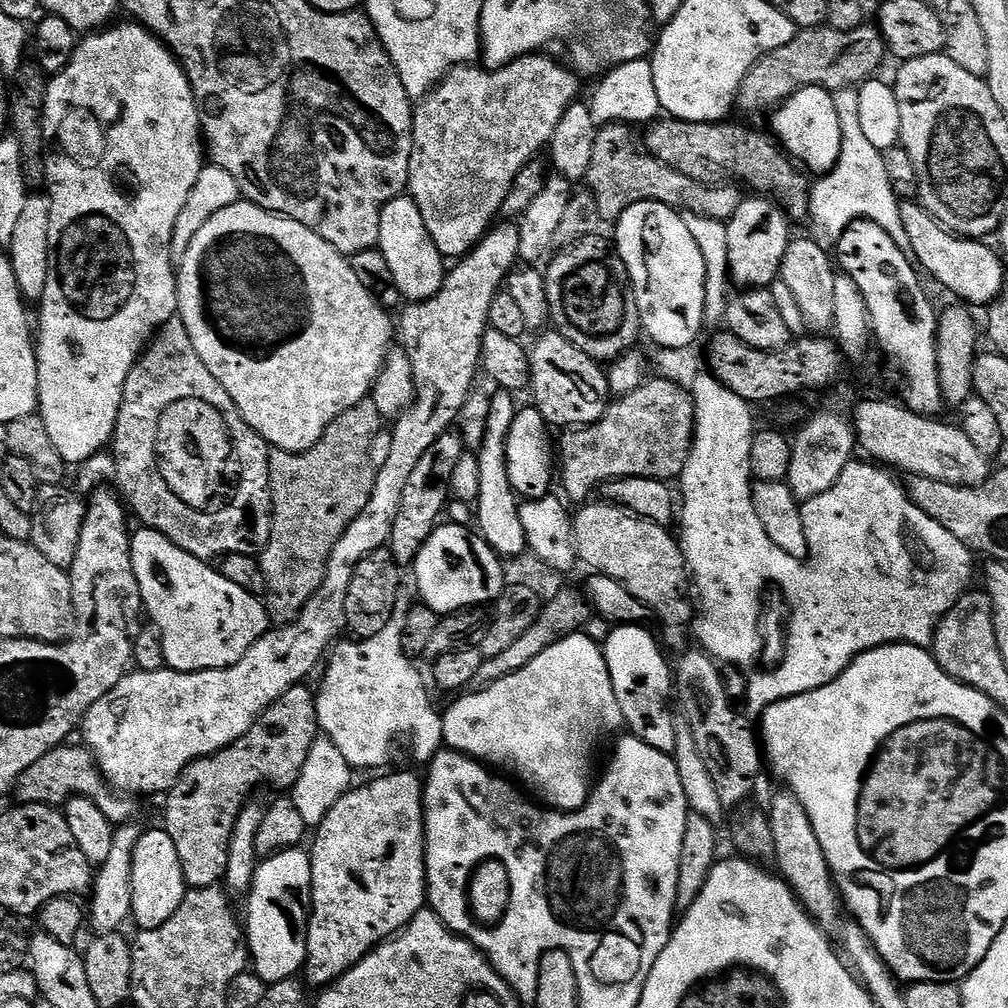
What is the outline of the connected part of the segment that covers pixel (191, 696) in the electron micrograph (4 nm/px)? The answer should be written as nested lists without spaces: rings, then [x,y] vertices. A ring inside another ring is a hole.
[[[500,222],[495,225],[490,231],[484,235],[483,240],[459,261],[460,264],[456,269],[449,271],[444,277],[444,285],[442,290],[438,290],[438,294],[434,294],[434,298],[429,300],[418,300],[409,303],[407,307],[399,313],[398,316],[398,340],[402,345],[404,352],[408,355],[410,360],[410,370],[414,370],[414,390],[416,391],[416,398],[412,405],[403,412],[395,421],[394,427],[391,429],[392,441],[390,442],[390,458],[386,458],[386,463],[382,467],[376,469],[376,485],[372,491],[370,502],[366,502],[366,510],[362,510],[362,514],[358,514],[358,518],[354,518],[354,522],[350,522],[350,526],[342,534],[342,538],[338,538],[338,542],[334,546],[334,550],[330,554],[330,562],[326,566],[326,578],[322,578],[322,586],[318,586],[318,590],[314,594],[314,598],[310,598],[310,602],[306,602],[306,606],[298,614],[298,618],[293,624],[286,624],[283,626],[273,627],[271,630],[264,633],[262,638],[258,638],[258,642],[254,642],[254,646],[250,646],[250,650],[246,650],[246,654],[237,664],[231,664],[228,668],[215,668],[214,670],[202,670],[201,672],[177,672],[176,669],[170,667],[163,667],[156,672],[142,672],[139,670],[129,671],[118,682],[118,686],[114,686],[114,690],[110,690],[102,698],[98,698],[98,702],[94,702],[94,706],[90,706],[90,710],[84,715],[82,721],[82,731],[84,733],[84,743],[92,757],[96,759],[96,764],[100,767],[100,772],[104,779],[108,781],[111,788],[118,792],[123,792],[133,798],[141,798],[140,796],[152,796],[155,792],[166,794],[175,786],[176,780],[183,774],[184,768],[193,764],[195,760],[199,760],[202,756],[209,756],[218,750],[222,750],[226,746],[230,746],[234,742],[238,742],[238,738],[242,738],[252,727],[254,722],[258,722],[258,718],[267,710],[274,702],[278,702],[278,698],[282,698],[282,694],[286,694],[286,690],[290,690],[296,684],[305,683],[309,678],[308,675],[316,668],[316,663],[325,659],[326,653],[337,643],[339,632],[342,633],[346,628],[346,594],[350,594],[350,582],[354,578],[354,570],[358,566],[358,562],[362,562],[362,558],[373,556],[376,552],[381,551],[387,545],[390,538],[390,530],[394,530],[394,517],[398,515],[398,506],[402,506],[402,490],[406,490],[406,481],[410,479],[410,473],[413,472],[414,466],[418,466],[418,458],[422,458],[422,454],[426,454],[426,450],[430,450],[430,446],[434,446],[434,442],[438,442],[438,438],[443,432],[449,431],[453,427],[454,422],[457,423],[461,419],[461,413],[464,410],[464,404],[467,403],[468,397],[473,391],[473,387],[478,380],[478,373],[481,371],[482,365],[480,362],[480,347],[482,346],[482,338],[484,333],[488,331],[490,325],[488,322],[488,315],[490,314],[490,302],[494,302],[494,298],[505,287],[509,274],[517,267],[520,260],[520,230],[515,223]]]

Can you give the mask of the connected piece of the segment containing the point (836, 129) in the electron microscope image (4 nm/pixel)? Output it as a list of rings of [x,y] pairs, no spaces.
[[[818,86],[803,88],[779,105],[774,115],[772,128],[776,131],[775,139],[793,161],[799,162],[809,173],[823,174],[834,170],[842,150],[842,128],[833,93]]]

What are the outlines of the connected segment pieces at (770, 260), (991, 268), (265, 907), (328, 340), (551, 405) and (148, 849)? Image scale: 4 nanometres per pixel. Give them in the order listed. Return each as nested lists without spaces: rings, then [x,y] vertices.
[[[759,194],[741,199],[738,210],[726,221],[728,233],[726,234],[726,250],[728,251],[728,275],[733,285],[741,284],[739,287],[744,290],[764,290],[776,283],[780,275],[782,258],[786,258],[788,245],[794,239],[794,233],[791,232],[790,221],[783,211],[771,199],[765,198]]]
[[[918,202],[901,203],[900,217],[902,226],[906,226],[906,238],[910,238],[910,252],[915,263],[925,273],[928,271],[946,291],[953,292],[957,301],[968,306],[988,306],[1000,295],[1006,286],[1006,280],[1004,264],[999,260],[1001,257],[995,247],[987,248],[984,245],[987,243],[979,239],[965,238],[949,232]]]
[[[303,847],[261,859],[252,876],[248,899],[246,943],[250,964],[265,985],[291,980],[304,967],[308,914],[312,906],[312,857]]]
[[[243,198],[234,206],[226,206],[226,210],[218,210],[218,214],[214,214],[214,218],[210,218],[210,222],[206,222],[198,234],[194,234],[194,242],[190,242],[186,254],[179,257],[176,268],[176,310],[190,334],[190,342],[194,342],[194,350],[198,350],[198,358],[206,362],[206,370],[210,370],[226,394],[230,394],[245,425],[249,429],[252,427],[265,440],[265,445],[273,444],[273,449],[282,452],[310,450],[326,434],[330,422],[334,422],[338,414],[369,399],[372,385],[376,383],[384,360],[394,344],[394,320],[388,317],[391,316],[389,309],[383,308],[372,297],[370,290],[362,286],[358,274],[354,274],[349,257],[334,250],[326,238],[302,226],[302,222],[294,222],[289,216],[279,216],[277,212],[268,212]]]
[[[541,331],[535,340],[536,345],[531,345],[528,358],[532,367],[530,393],[536,399],[533,400],[534,406],[542,414],[542,418],[553,429],[560,428],[559,430],[586,428],[600,421],[610,403],[605,369],[558,331]]]
[[[156,826],[149,830],[141,831],[138,838],[138,846],[134,846],[134,858],[132,859],[132,914],[131,919],[136,920],[136,928],[140,930],[155,930],[166,923],[182,906],[186,885],[182,874],[182,862],[178,858],[178,850],[174,846],[174,838],[165,832],[163,827]]]

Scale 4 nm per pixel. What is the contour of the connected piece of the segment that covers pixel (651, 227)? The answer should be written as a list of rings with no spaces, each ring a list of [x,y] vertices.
[[[653,200],[638,202],[630,206],[622,213],[620,219],[615,221],[616,240],[614,239],[614,251],[620,255],[622,262],[628,271],[628,282],[630,285],[630,296],[634,301],[634,312],[640,315],[640,324],[648,331],[648,336],[653,340],[653,345],[668,347],[690,347],[697,343],[700,336],[700,327],[706,324],[704,319],[704,287],[706,286],[706,262],[702,262],[702,250],[698,250],[698,242],[694,242],[694,237],[690,235],[690,230],[686,230],[686,222],[682,222],[680,212],[671,208],[668,204],[659,204]]]

